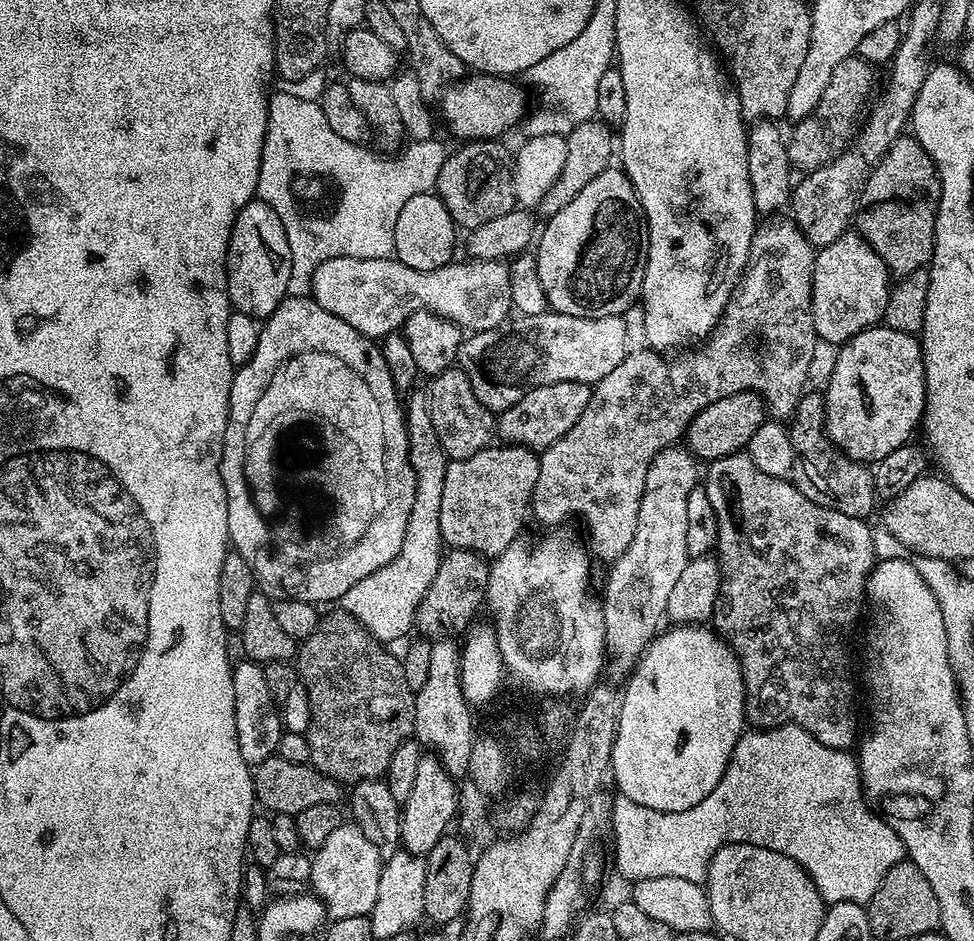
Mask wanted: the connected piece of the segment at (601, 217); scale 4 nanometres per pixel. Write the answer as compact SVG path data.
M609 166L589 182L574 202L562 206L558 214L547 217L534 248L538 278L546 290L548 307L553 312L574 314L578 318L624 316L632 303L641 299L644 291L644 271L648 261L648 223L642 202L624 172L623 167Z

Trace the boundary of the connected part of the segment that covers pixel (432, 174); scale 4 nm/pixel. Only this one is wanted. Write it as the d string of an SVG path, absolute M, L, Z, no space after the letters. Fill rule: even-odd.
M273 91L268 97L268 125L262 146L262 162L258 174L256 196L282 218L292 255L292 273L288 296L307 296L312 290L312 275L322 262L330 258L382 258L394 253L394 225L402 206L414 194L426 194L435 189L444 160L450 154L440 138L414 140L403 145L401 160L378 158L363 143L346 142L326 122L322 106L315 99L295 96L292 92Z

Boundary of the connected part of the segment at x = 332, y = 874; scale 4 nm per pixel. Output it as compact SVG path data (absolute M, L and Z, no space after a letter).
M342 822L312 856L311 891L324 903L324 911L332 920L368 916L378 902L378 878L382 861L378 846L366 838L355 822Z

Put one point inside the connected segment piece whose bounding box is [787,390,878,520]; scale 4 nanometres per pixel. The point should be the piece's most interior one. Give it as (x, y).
(822, 471)

